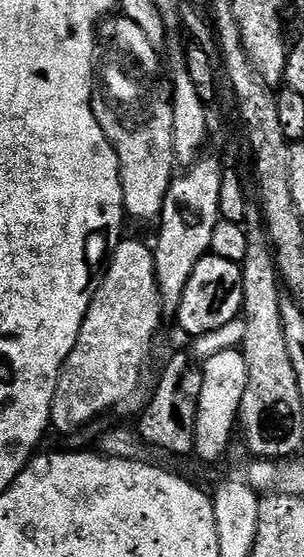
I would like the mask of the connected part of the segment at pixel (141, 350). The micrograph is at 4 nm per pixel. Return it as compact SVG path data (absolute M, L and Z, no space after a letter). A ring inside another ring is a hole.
M121 238L116 252L108 260L108 270L105 271L100 287L92 299L90 309L82 321L82 329L78 333L78 341L64 362L64 371L54 393L52 402L51 426L62 434L80 431L87 423L95 421L99 415L120 407L143 381L144 366L152 355L152 342L160 331L160 318L166 314L164 302L160 299L160 290L156 280L156 257L151 246L139 243L136 239Z

